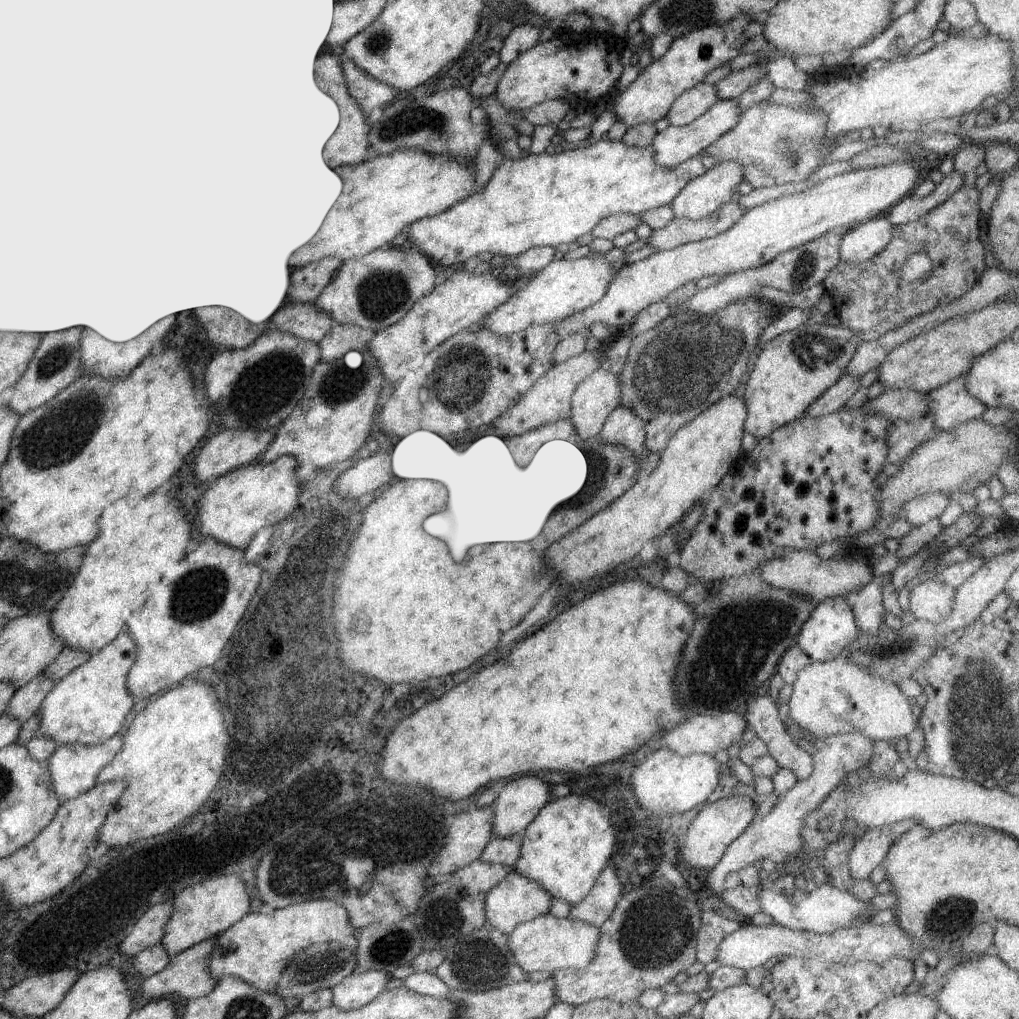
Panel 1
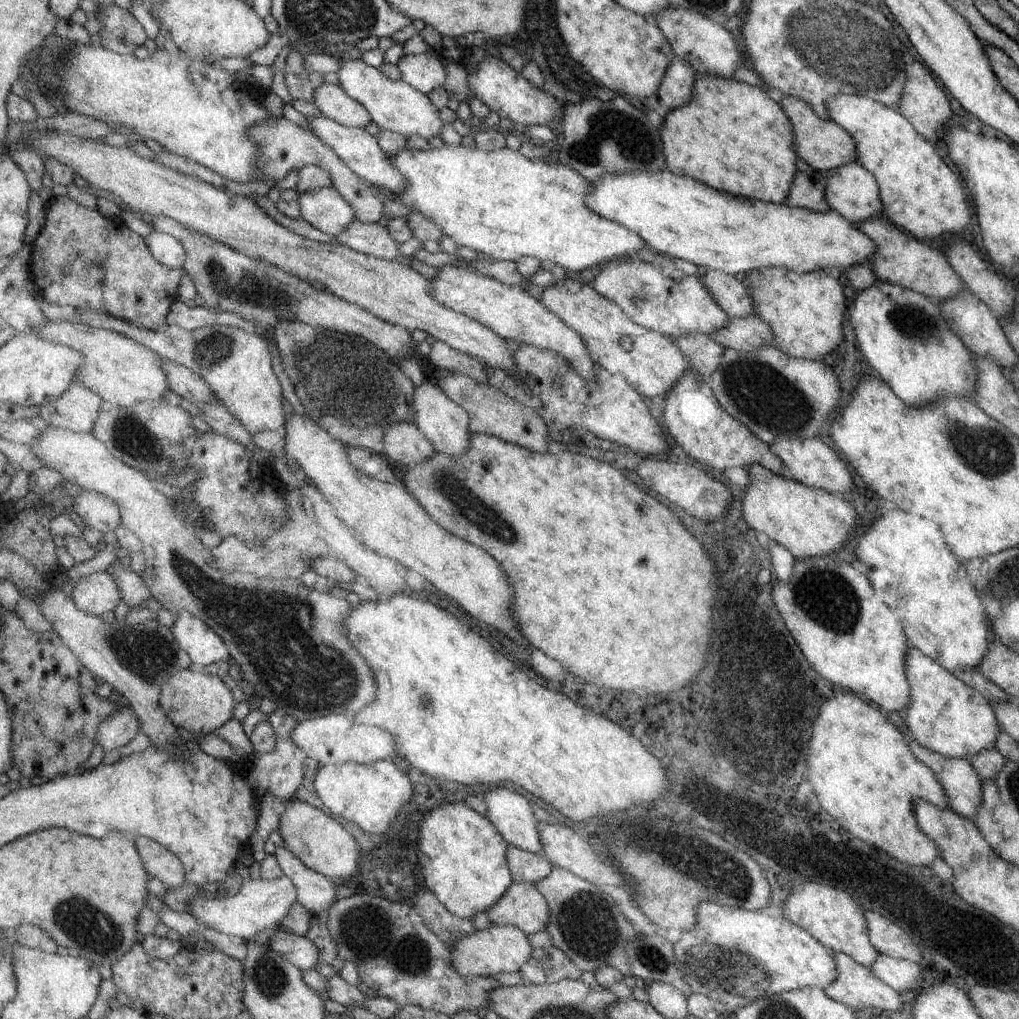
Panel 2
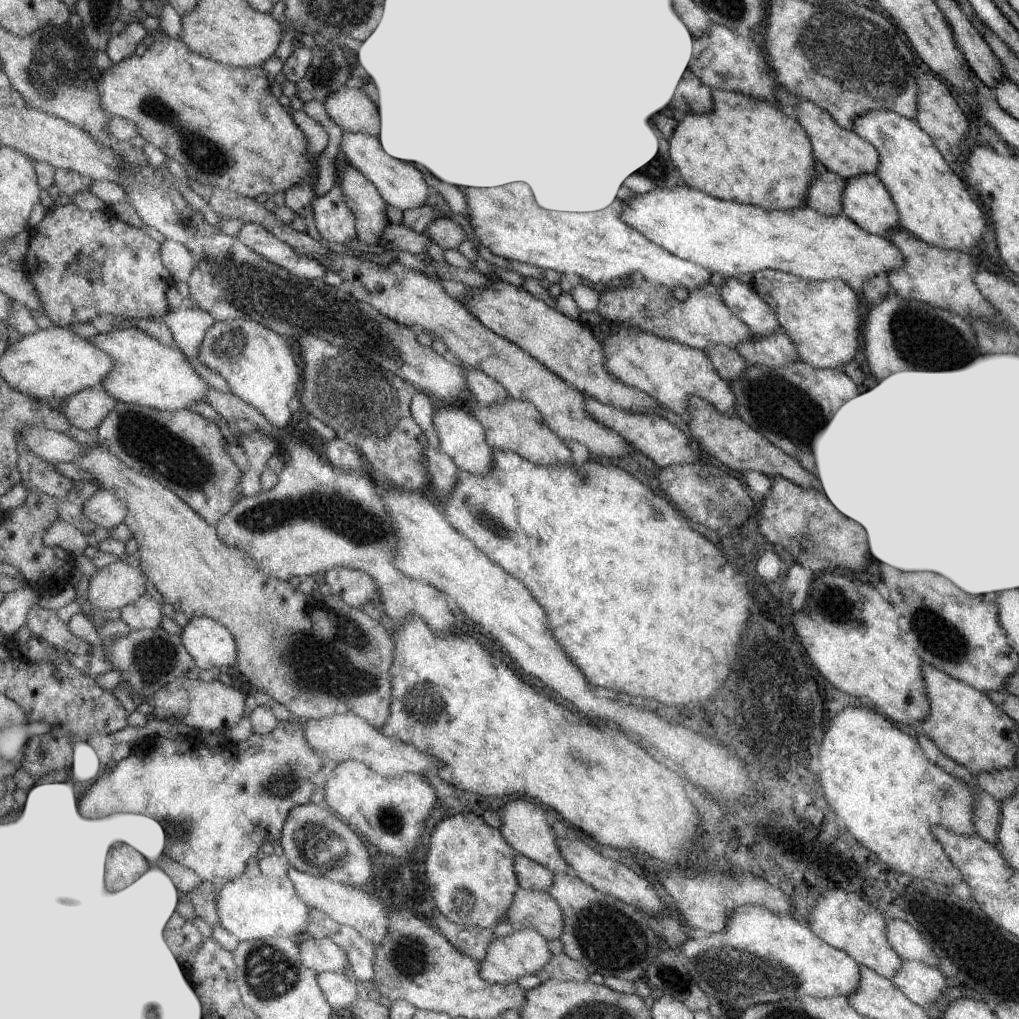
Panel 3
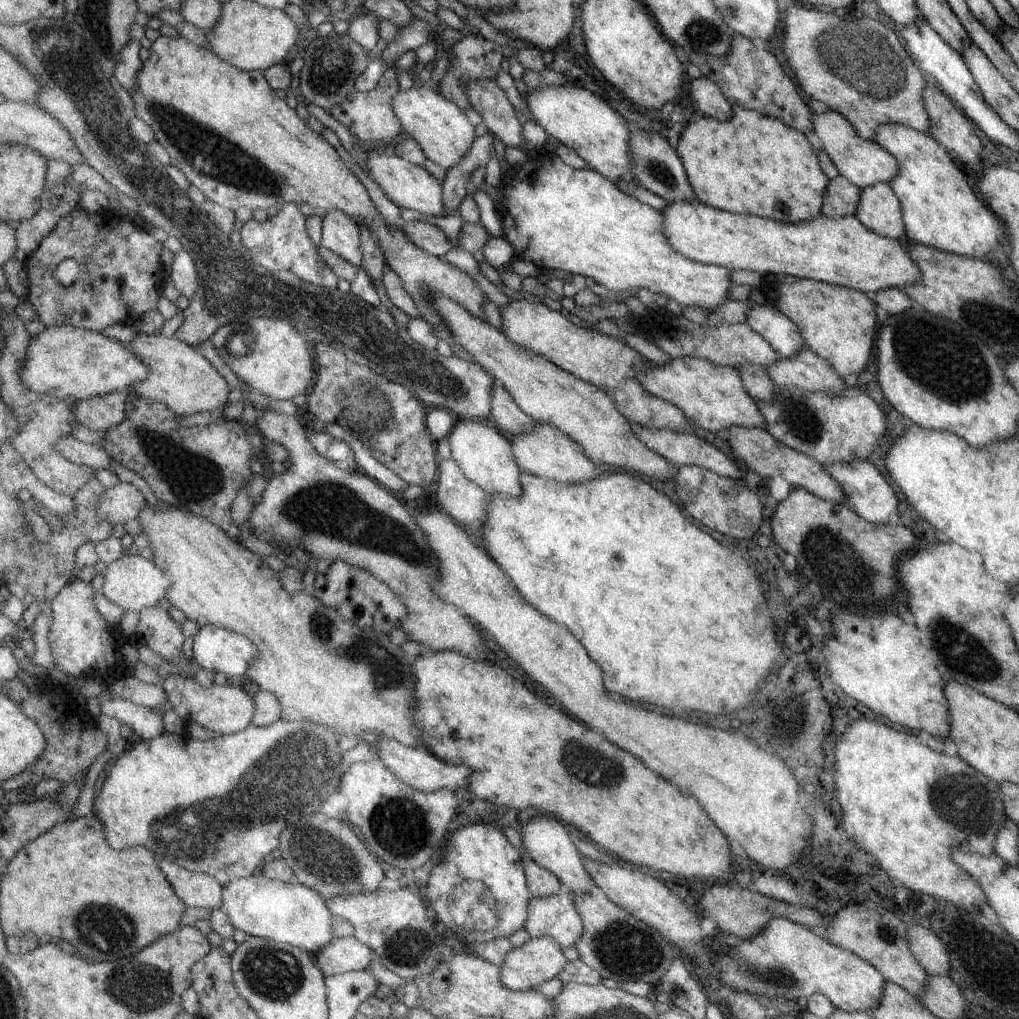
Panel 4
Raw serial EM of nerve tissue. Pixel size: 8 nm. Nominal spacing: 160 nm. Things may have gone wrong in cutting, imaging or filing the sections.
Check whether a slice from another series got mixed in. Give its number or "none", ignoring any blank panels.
none

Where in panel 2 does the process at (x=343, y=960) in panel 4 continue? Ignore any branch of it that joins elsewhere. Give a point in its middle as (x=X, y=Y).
(x=300, y=950)

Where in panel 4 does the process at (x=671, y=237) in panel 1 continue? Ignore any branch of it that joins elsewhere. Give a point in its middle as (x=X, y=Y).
(x=430, y=238)

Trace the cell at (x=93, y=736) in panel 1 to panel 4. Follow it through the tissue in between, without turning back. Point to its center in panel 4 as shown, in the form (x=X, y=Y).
(x=990, y=736)

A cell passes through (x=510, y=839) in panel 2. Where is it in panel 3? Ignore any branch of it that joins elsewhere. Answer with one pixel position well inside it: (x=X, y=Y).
(x=526, y=827)

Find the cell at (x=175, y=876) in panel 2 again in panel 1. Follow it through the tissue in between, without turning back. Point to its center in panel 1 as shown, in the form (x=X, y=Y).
(x=869, y=851)

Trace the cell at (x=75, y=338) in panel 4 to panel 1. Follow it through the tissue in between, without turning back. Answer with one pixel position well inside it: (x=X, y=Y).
(x=1017, y=376)

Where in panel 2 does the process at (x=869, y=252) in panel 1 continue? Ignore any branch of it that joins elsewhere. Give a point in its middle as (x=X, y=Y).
(x=166, y=247)

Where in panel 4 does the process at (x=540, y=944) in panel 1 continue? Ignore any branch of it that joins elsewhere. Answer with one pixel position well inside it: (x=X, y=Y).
(x=528, y=967)

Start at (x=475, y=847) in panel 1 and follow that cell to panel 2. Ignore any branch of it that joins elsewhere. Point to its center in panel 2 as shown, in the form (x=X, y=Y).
(x=565, y=848)

